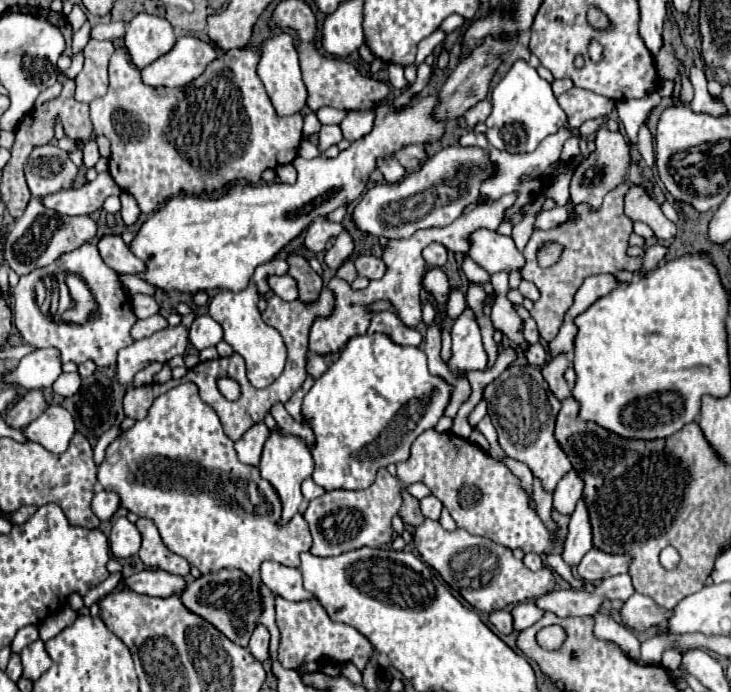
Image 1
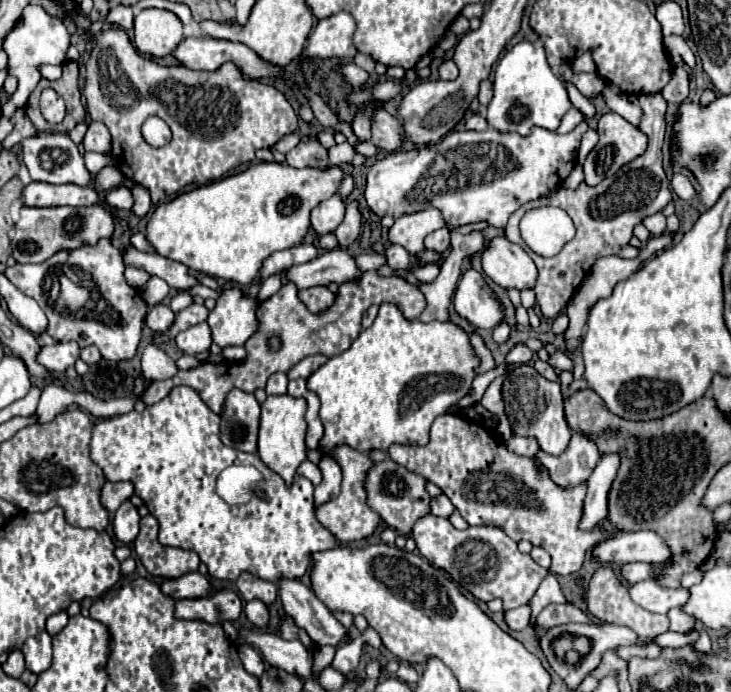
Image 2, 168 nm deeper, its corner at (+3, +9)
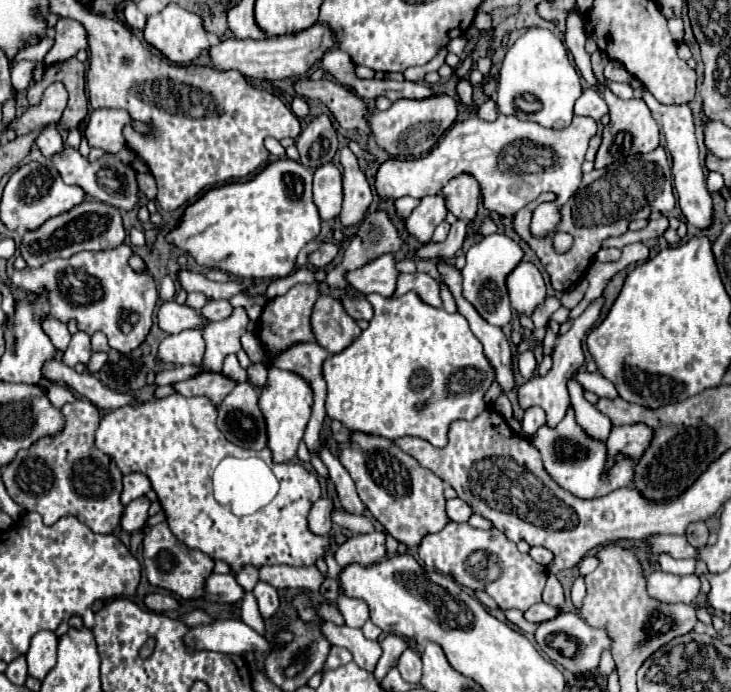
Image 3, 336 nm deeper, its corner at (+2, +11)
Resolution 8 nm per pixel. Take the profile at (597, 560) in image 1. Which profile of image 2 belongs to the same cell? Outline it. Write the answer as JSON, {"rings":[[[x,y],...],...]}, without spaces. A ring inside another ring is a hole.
{"rings":[[[642,530],[642,532],[620,532],[614,538],[594,546],[594,556],[604,564],[626,564],[626,562],[666,562],[670,558],[670,548],[662,536]]]}

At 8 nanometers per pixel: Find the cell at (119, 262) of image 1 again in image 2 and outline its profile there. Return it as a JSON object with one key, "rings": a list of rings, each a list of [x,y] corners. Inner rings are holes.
{"rings":[[[130,246],[122,250],[122,258],[124,258],[124,264],[132,264],[136,268],[146,270],[152,276],[166,280],[174,290],[190,290],[192,286],[198,284],[198,278],[194,276],[194,272],[190,272],[190,268],[186,268],[180,262],[162,258],[160,254],[146,254]]]}

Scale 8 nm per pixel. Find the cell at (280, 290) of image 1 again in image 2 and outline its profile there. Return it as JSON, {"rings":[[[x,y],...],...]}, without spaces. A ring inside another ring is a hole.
{"rings":[[[334,248],[324,252],[314,262],[306,262],[306,266],[292,266],[286,272],[286,278],[298,286],[298,290],[310,286],[330,286],[332,282],[344,284],[360,280],[362,272],[356,266],[354,256],[350,256],[342,248]]]}

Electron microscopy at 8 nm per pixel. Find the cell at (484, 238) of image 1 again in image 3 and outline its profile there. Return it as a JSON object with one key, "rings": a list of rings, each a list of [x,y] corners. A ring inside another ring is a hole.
{"rings":[[[521,260],[507,276],[507,292],[517,314],[531,316],[533,308],[545,300],[545,282],[537,266]]]}

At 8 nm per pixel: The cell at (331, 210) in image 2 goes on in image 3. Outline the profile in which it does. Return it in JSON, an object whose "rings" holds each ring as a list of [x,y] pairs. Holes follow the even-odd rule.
{"rings":[[[323,164],[313,176],[313,202],[321,220],[333,220],[343,204],[343,176],[335,164]]]}

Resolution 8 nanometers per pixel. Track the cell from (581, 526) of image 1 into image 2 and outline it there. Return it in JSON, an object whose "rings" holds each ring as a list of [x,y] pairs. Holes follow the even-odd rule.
{"rings":[[[604,454],[598,460],[598,466],[594,468],[592,476],[588,478],[588,494],[582,518],[584,530],[596,526],[598,522],[602,522],[602,518],[608,516],[608,494],[618,474],[618,468],[620,468],[620,454]]]}

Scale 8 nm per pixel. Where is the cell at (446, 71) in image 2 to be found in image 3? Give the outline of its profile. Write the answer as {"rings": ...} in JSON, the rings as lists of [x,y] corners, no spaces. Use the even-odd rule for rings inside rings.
{"rings":[[[459,78],[459,80],[457,80],[457,94],[459,94],[459,98],[467,104],[467,108],[473,108],[473,102],[471,102],[471,92],[473,92],[471,82],[469,82],[467,78]]]}

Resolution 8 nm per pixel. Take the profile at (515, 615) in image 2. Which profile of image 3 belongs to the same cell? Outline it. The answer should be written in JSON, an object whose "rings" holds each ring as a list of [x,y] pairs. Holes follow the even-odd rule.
{"rings":[[[543,602],[533,604],[533,606],[525,612],[525,620],[527,620],[527,622],[547,622],[547,620],[551,620],[551,618],[555,618],[555,616],[557,616],[557,610],[551,608],[551,606],[547,606],[547,604],[543,604]]]}

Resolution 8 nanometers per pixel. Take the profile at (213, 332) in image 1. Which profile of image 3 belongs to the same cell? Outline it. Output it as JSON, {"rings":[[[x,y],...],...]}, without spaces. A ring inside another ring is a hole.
{"rings":[[[189,328],[189,330],[183,330],[179,334],[167,336],[159,344],[157,356],[163,364],[181,366],[181,364],[201,364],[203,352],[205,352],[205,344],[203,344],[201,330]]]}

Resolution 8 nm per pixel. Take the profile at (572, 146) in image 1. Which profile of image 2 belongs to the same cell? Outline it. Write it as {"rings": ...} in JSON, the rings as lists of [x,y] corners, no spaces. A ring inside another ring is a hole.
{"rings":[[[488,128],[484,132],[452,130],[442,142],[434,146],[420,146],[408,152],[398,150],[376,160],[368,170],[366,200],[370,210],[378,216],[392,214],[394,218],[400,218],[402,214],[418,212],[432,204],[444,212],[444,220],[452,226],[484,220],[490,226],[504,228],[510,214],[516,212],[522,204],[548,194],[570,176],[570,166],[574,166],[576,152],[578,146],[570,146],[570,134],[556,134],[550,130],[532,128],[528,136],[520,136],[516,132],[500,132],[496,128]]]}

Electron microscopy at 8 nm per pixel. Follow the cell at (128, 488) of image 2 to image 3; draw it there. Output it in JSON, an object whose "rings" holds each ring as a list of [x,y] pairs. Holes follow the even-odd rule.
{"rings":[[[127,474],[127,476],[123,476],[121,504],[129,504],[131,500],[147,494],[149,490],[151,490],[151,484],[145,474]]]}

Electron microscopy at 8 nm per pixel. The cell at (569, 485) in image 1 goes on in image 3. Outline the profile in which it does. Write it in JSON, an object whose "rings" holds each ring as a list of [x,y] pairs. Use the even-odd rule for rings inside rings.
{"rings":[[[575,380],[567,382],[567,390],[577,414],[577,424],[587,432],[587,436],[595,436],[595,440],[605,442],[611,432],[611,420],[583,398],[583,388]]]}

